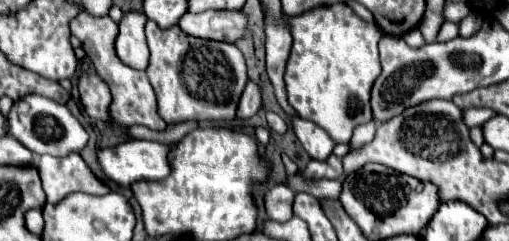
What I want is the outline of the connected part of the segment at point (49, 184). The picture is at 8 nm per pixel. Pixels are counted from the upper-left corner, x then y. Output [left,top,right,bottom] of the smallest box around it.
[38,154,110,204]

